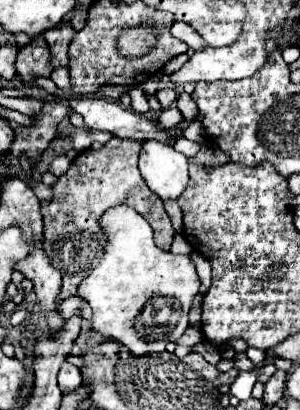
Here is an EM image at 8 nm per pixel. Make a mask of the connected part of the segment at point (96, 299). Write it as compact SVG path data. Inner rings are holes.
M127 205L107 209L101 225L109 237L105 255L77 287L77 295L93 309L89 319L91 331L101 333L105 339L119 341L135 355L161 353L167 343L181 339L189 327L187 315L199 291L195 265L189 255L161 251L153 243L151 225Z

